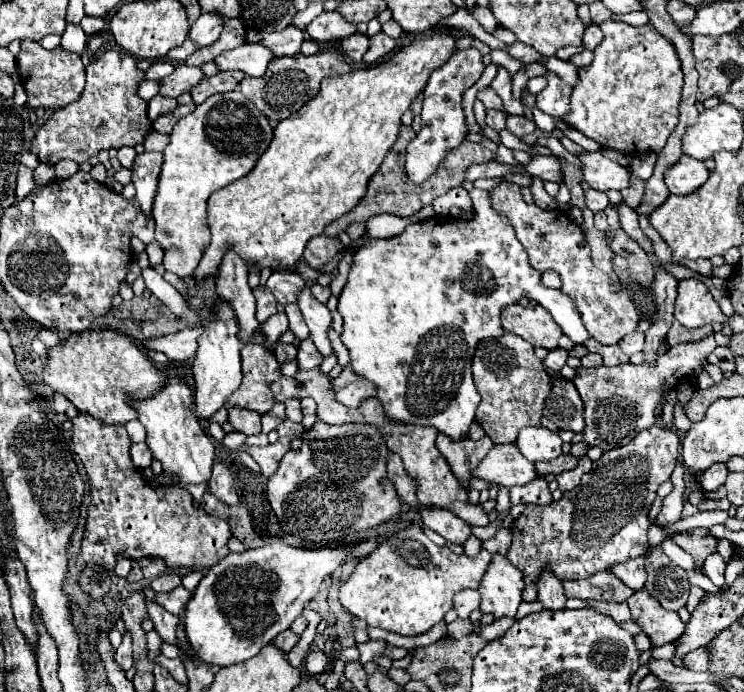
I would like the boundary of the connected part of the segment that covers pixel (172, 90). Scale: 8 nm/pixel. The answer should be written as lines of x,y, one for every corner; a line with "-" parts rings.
177,65
171,75
159,79
159,95
161,97
179,97
181,93
191,91
201,79
203,79
203,73
199,67

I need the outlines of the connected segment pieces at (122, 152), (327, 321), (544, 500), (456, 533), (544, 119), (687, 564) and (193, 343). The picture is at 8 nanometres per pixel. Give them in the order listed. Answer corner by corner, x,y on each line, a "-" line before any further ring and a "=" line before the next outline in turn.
121,147
119,151
117,151
117,159
119,159
119,163
123,165
123,167
127,167
127,169
131,169
133,167
133,159
135,159
135,149
133,147
=
305,287
305,291
301,291
301,299
297,301
297,305
299,305
301,313
303,313
305,323
307,323
309,329
311,329
311,339
313,339
315,349
317,349
323,357
333,355
333,347
331,347
331,341
329,341
329,335
327,335
333,319
331,319
331,311
327,309
327,305
319,303
319,301
311,295
309,287
=
537,477
533,479
531,483
527,485
521,485
521,487
511,487
509,489
511,507
517,505
517,503
533,503
533,505
549,505
553,499
551,499
551,491
547,487
547,481
543,477
=
421,507
421,519
423,523
445,537
451,543
465,543
471,535
471,525
459,519
455,513
441,509
441,507
=
536,106
532,109
536,126
544,132
552,132
555,129
555,120
553,117
543,113
=
665,539
665,541
661,543
661,547
663,547
665,555
667,555
671,561
675,561
679,567
683,567
685,571
699,571
699,573
703,573
703,569
697,569
697,567
695,567
693,557
691,557
687,551
679,549
671,539
=
203,325
195,327
195,329
185,329
185,331
179,331
179,333
173,333
173,335
149,339
149,341
143,343
143,347
165,353
169,357
169,361
183,363
183,361
195,357
195,353
197,353
197,337
201,335
201,331
205,331

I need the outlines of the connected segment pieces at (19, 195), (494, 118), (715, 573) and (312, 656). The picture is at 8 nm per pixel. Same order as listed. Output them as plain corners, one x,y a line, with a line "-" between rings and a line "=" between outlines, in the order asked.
25,165
19,167
19,175
17,175
17,189
15,189
15,199
23,199
31,189
35,187
33,181
33,171
=
487,109
487,119
485,119
485,123
487,123
489,127
493,127
495,131
501,131
501,129
505,129
505,117
507,117
505,111
=
713,553
713,555
709,555
709,559
705,559
703,569
705,569
705,575
715,585
725,585
725,565
727,565
725,559
719,553
=
313,647
305,659
305,669
309,675
319,675
327,669
327,663
329,663
329,657
323,651
319,651
317,647

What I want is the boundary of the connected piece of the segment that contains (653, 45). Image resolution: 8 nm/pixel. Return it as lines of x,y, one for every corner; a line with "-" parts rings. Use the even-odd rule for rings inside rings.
605,21
599,27
605,39
595,47
593,61
577,69
579,81
573,87
571,107
563,121
593,139
601,149
659,153
679,121
683,73
675,45
649,23
633,27

